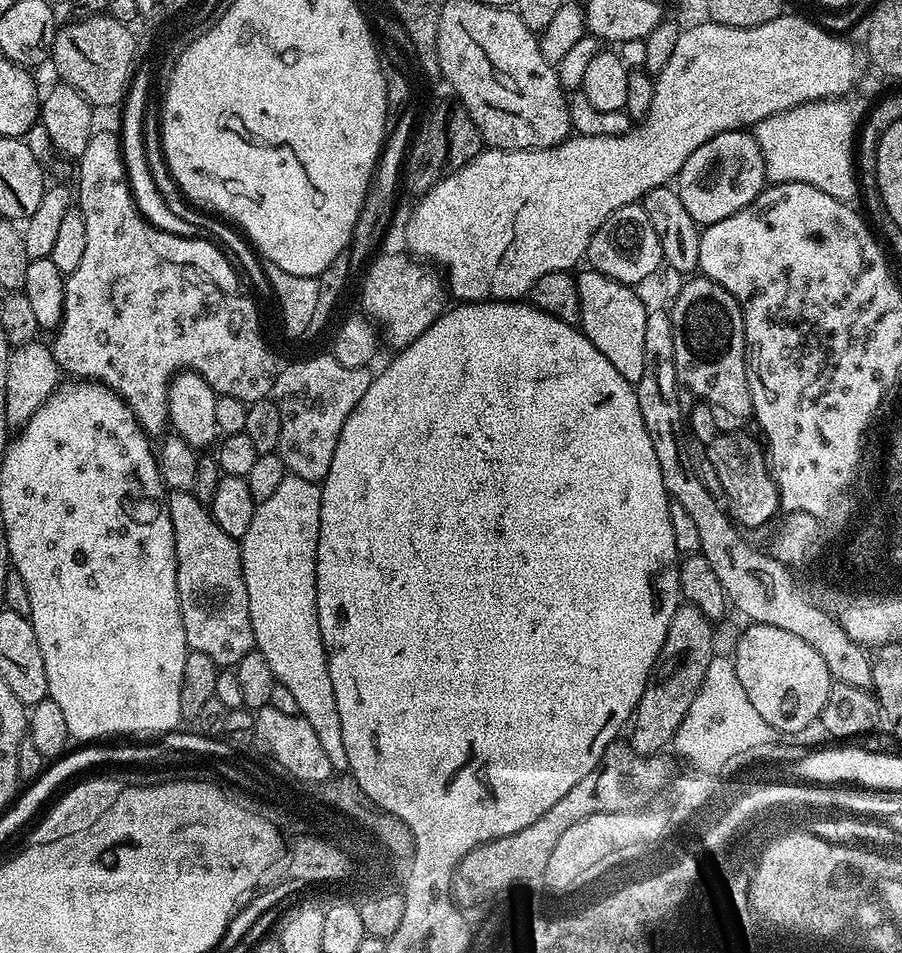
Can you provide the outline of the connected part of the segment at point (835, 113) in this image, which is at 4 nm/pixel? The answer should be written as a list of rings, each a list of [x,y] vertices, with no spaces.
[[[842,99],[811,100],[774,114],[754,126],[762,150],[765,177],[773,184],[802,182],[845,202],[858,196],[858,172],[852,169],[852,143],[858,128],[852,125]]]

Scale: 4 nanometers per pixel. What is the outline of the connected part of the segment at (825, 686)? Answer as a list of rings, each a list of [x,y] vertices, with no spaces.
[[[749,623],[747,627],[736,640],[734,659],[738,682],[742,682],[742,690],[746,690],[746,698],[750,698],[754,710],[758,710],[758,714],[762,714],[762,718],[766,718],[766,722],[770,722],[770,726],[780,734],[800,732],[807,724],[815,725],[834,683],[826,662],[818,658],[818,650],[806,646],[806,642],[802,642],[802,638],[797,638],[795,634],[778,630],[778,626]]]

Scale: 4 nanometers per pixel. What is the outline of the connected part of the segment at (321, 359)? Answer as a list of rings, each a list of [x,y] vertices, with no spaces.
[[[331,354],[296,360],[277,371],[270,393],[270,399],[278,406],[282,418],[275,453],[282,458],[291,475],[320,484],[326,474],[330,474],[330,458],[334,458],[338,434],[342,434],[346,418],[354,406],[358,406],[362,394],[366,394],[372,377],[373,373],[367,367],[350,369],[342,366]]]

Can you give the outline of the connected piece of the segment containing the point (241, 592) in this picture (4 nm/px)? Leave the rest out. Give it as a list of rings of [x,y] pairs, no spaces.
[[[169,491],[167,498],[170,522],[174,526],[178,602],[188,647],[198,654],[207,654],[209,658],[214,658],[217,666],[235,666],[256,646],[254,626],[250,626],[250,598],[246,594],[240,540],[218,527],[211,511],[202,502],[198,502],[198,498],[191,492]]]

